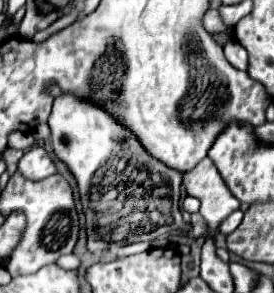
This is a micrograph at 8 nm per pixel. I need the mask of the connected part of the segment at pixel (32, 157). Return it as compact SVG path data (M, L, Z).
M33 146L25 156L19 160L19 172L29 180L43 180L57 172L55 162L49 158L45 148Z

